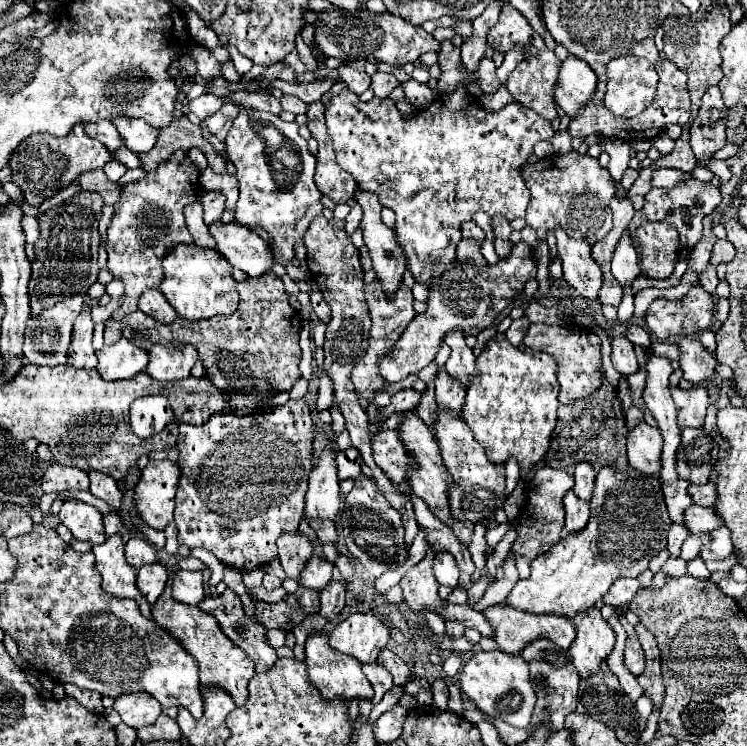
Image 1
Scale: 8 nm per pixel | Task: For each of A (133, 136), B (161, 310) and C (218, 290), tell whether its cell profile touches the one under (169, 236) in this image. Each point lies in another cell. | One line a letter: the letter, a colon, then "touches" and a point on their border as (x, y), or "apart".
A: apart
B: touches (138, 300)
C: touches (165, 255)

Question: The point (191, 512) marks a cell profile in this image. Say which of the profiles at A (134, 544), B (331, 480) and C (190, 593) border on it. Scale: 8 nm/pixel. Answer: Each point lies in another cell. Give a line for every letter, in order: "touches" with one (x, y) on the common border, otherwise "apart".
A: apart
B: touches (306, 490)
C: apart

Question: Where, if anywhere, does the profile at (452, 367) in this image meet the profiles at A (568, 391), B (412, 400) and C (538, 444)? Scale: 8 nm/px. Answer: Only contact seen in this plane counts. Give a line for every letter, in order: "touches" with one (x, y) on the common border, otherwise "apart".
A: apart
B: apart
C: touches (477, 371)

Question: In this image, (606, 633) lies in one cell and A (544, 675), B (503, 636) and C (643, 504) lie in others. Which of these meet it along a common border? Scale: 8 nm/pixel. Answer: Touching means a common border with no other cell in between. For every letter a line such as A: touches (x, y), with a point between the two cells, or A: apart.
A: touches (573, 663)
B: touches (575, 632)
C: touches (582, 610)

